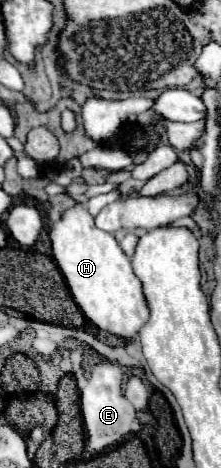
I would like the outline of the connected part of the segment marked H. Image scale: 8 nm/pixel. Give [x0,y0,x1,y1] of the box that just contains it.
[49,204,149,340]

